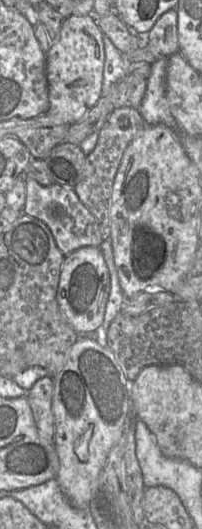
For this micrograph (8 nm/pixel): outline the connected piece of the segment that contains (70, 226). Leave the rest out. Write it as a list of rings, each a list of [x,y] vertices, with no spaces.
[[[25,178],[26,201],[22,213],[44,222],[50,229],[57,247],[67,256],[86,246],[100,247],[104,241],[94,216],[79,200],[74,187],[52,184],[42,186],[32,178]]]

